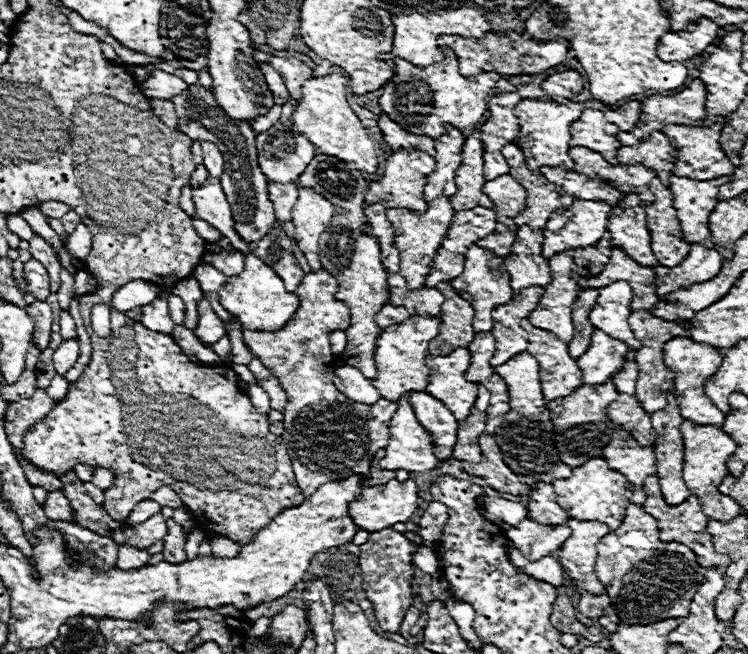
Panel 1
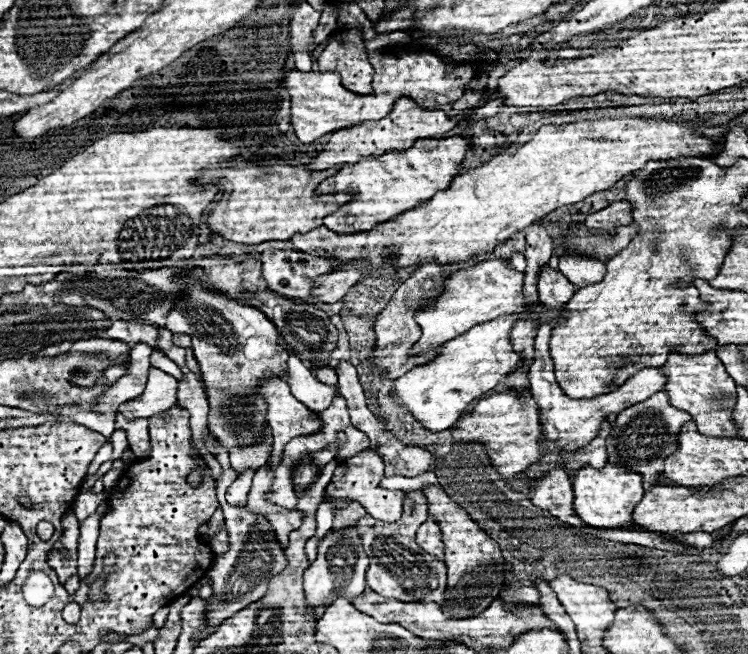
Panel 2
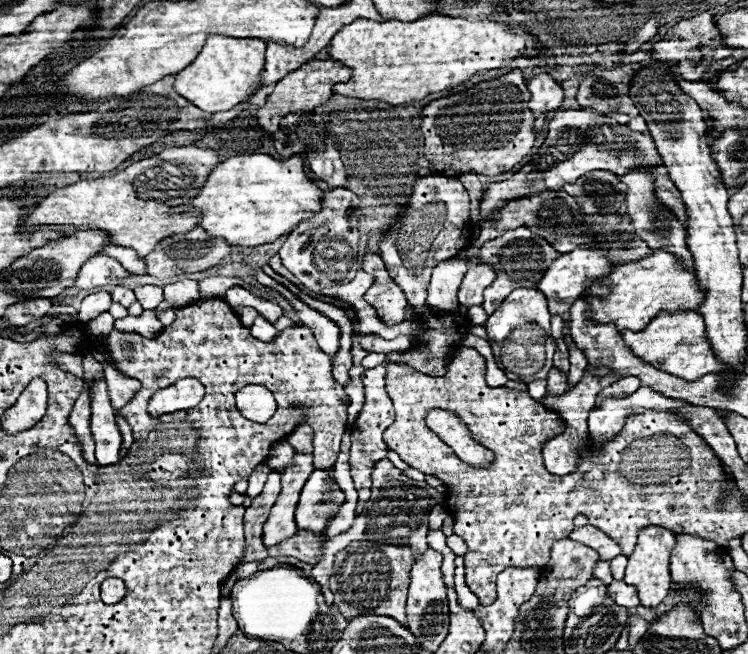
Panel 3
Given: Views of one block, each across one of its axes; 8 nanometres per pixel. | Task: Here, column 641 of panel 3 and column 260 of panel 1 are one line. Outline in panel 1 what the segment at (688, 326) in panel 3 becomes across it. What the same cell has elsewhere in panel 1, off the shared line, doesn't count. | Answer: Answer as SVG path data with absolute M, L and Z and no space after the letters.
M326 270L310 272L296 288L300 306L282 330L244 330L246 346L270 370L274 370L272 374L288 394L290 406L284 410L284 434L280 438L288 448L294 474L304 496L314 494L324 482L344 480L354 474L368 476L374 454L380 448L386 448L390 440L388 428L398 408L398 400L390 402L380 398L372 406L348 400L332 384L334 356L330 352L328 336L334 330L348 330L350 324L348 306L334 298L336 292L338 284Z

